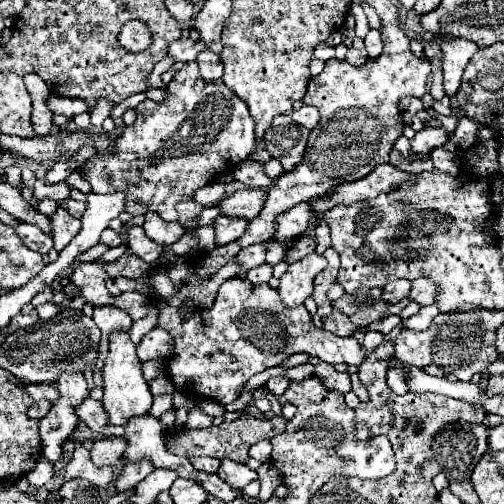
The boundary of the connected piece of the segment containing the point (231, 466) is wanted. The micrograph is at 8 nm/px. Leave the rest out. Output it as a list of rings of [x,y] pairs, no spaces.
[[[222,460],[218,472],[216,472],[228,486],[232,488],[244,488],[248,482],[256,480],[256,472],[252,472],[248,466],[232,462],[232,460]]]

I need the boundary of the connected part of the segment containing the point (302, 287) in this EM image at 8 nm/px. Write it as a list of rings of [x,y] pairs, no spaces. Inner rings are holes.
[[[308,254],[306,258],[292,262],[286,274],[280,278],[280,298],[286,306],[300,306],[308,296],[312,296],[312,282],[314,276],[324,270],[328,260],[322,254]]]

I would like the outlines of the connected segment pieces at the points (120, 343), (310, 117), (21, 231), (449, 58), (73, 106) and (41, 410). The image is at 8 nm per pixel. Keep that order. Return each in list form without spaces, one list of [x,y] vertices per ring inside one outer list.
[[[112,332],[110,334],[110,354],[104,362],[104,412],[112,426],[126,426],[132,416],[146,416],[150,414],[154,396],[150,396],[148,384],[142,378],[142,364],[136,356],[136,344],[130,342],[126,332]]]
[[[302,106],[300,110],[292,112],[292,118],[294,118],[298,124],[302,124],[304,128],[312,130],[312,128],[318,124],[318,120],[320,120],[320,112],[318,112],[318,108],[314,108],[314,106]]]
[[[20,224],[18,228],[18,236],[22,236],[24,244],[30,246],[32,250],[40,252],[40,254],[48,254],[52,250],[52,238],[48,234],[44,234],[40,228],[30,226],[30,224]]]
[[[444,38],[442,40],[442,72],[444,72],[444,90],[446,96],[454,96],[458,92],[462,72],[468,60],[476,52],[476,44],[462,38]]]
[[[50,94],[48,106],[56,114],[64,114],[68,118],[72,118],[72,116],[76,116],[80,112],[88,112],[88,104],[84,100],[78,100],[78,98],[62,98],[62,96],[56,96],[56,94]]]
[[[38,400],[38,402],[34,402],[34,404],[28,408],[28,416],[40,420],[42,416],[46,416],[46,412],[48,412],[50,408],[52,408],[52,404],[50,404],[48,400]]]

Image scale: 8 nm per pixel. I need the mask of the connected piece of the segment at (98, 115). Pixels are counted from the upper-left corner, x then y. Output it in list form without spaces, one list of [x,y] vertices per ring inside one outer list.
[[[98,98],[96,104],[94,104],[94,108],[92,108],[92,112],[90,112],[92,126],[100,128],[102,122],[104,122],[104,118],[110,116],[110,110],[112,110],[112,108],[114,108],[114,104],[112,104],[110,100],[106,100],[106,98]]]

